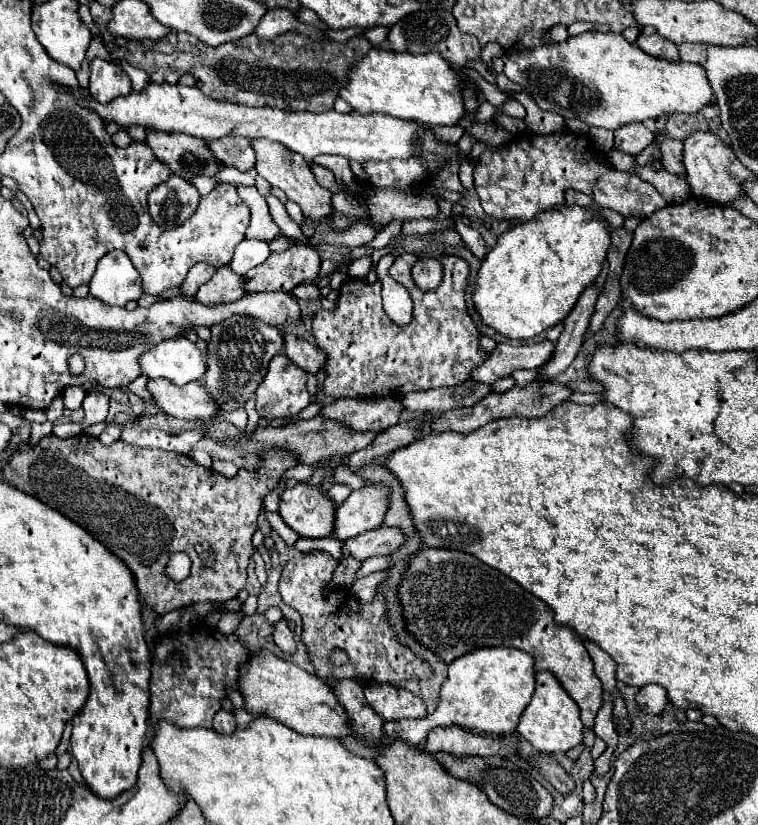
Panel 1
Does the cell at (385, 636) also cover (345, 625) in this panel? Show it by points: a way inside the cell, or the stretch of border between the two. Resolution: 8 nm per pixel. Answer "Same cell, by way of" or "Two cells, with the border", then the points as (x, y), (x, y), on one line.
Same cell, by way of (387, 632), (354, 623)

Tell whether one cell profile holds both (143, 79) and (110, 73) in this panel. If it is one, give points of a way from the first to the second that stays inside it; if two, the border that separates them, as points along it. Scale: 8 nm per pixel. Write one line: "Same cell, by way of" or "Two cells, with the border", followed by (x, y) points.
Two cells, with the border (115, 61), (121, 68), (123, 68), (123, 70), (127, 73), (127, 76), (129, 76), (129, 78), (131, 79), (132, 91)

